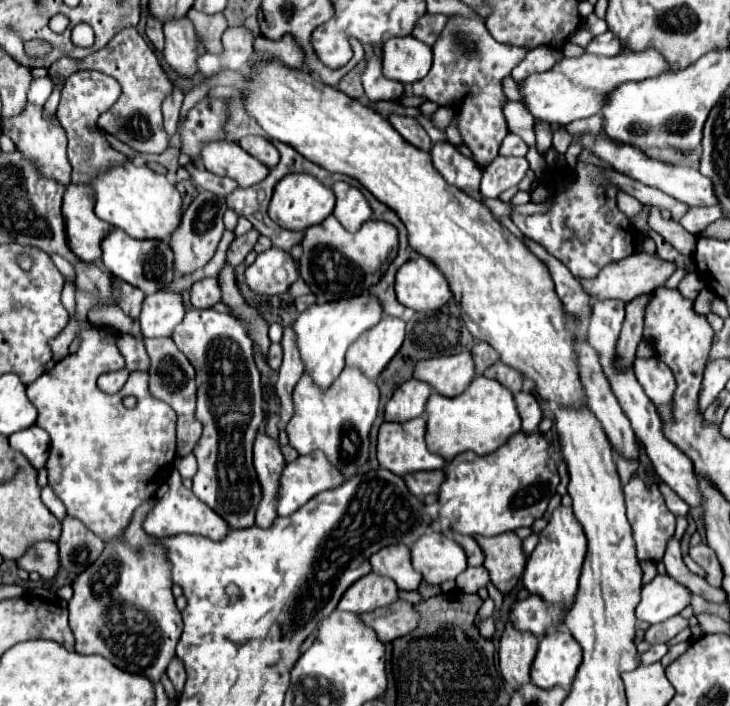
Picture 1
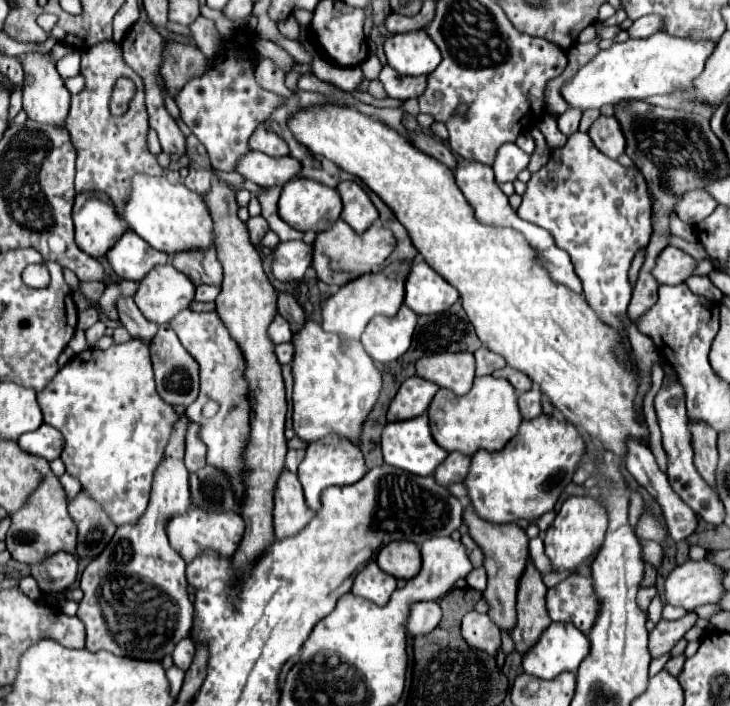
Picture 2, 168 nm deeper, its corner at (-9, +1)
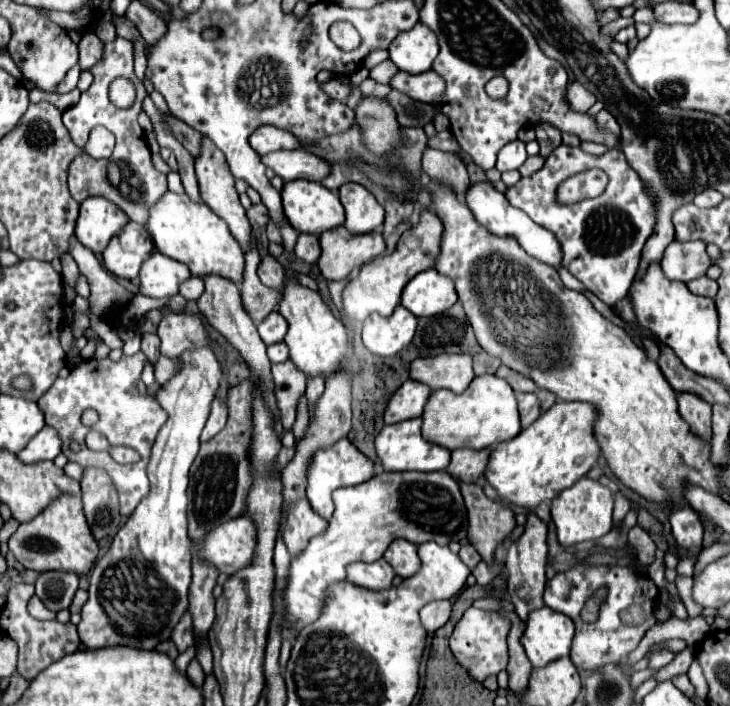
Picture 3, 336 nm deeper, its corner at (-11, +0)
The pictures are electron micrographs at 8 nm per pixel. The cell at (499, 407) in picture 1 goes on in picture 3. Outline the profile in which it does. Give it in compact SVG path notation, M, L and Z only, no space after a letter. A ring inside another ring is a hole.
M476 376L462 394L454 394L450 390L434 390L424 406L422 420L424 438L448 450L492 448L500 442L512 440L520 432L514 390L498 376Z

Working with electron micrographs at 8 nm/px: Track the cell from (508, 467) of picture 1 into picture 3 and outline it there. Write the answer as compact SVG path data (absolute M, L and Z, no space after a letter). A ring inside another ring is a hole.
M556 402L532 422L532 426L512 438L512 442L500 442L500 446L494 446L484 478L496 490L496 500L504 506L536 510L542 502L554 500L562 490L586 476L596 464L600 452L592 432L594 422L594 406L586 402Z

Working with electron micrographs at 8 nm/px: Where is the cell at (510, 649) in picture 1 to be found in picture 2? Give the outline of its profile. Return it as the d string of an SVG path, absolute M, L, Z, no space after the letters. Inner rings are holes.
M528 561L520 581L518 581L518 623L512 631L514 649L524 655L540 637L540 633L550 625L550 617L546 611L546 585L542 581L542 573Z

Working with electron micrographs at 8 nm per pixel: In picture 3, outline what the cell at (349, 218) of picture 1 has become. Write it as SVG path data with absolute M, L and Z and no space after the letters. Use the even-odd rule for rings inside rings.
M346 182L340 188L340 202L346 210L344 228L352 234L366 234L384 224L384 208L360 184Z

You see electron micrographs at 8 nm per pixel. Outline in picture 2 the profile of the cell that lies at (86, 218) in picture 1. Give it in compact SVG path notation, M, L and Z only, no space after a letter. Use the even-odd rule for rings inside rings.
M90 191L76 195L72 209L76 243L84 253L98 259L128 231L126 221L116 213L106 193Z

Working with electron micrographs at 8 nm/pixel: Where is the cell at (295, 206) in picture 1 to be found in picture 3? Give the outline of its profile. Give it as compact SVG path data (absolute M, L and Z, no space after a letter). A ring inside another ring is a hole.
M292 180L284 184L282 188L282 206L284 216L292 224L294 230L306 232L306 234L322 234L326 230L332 230L340 224L344 224L344 208L336 192L328 190L320 182L308 182L308 180Z

